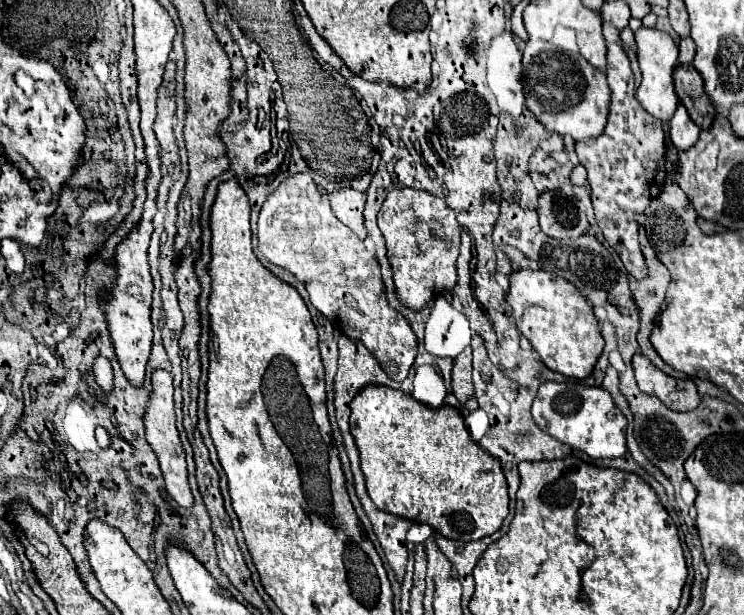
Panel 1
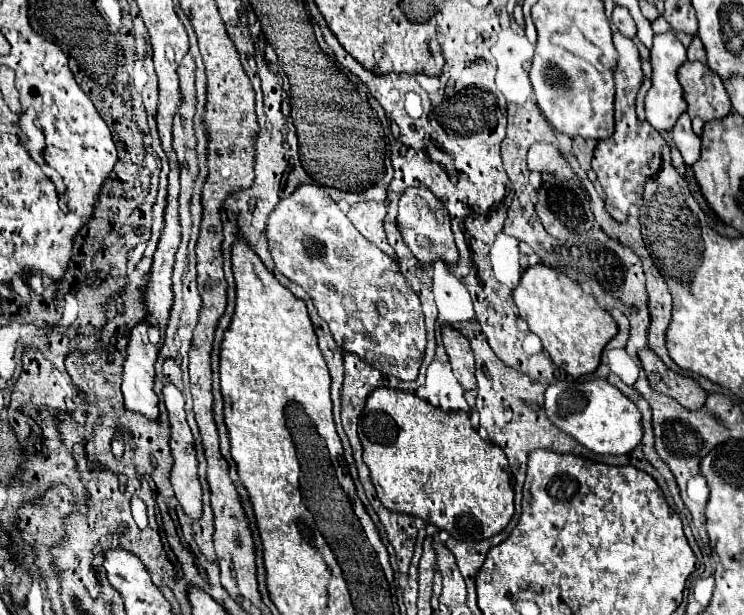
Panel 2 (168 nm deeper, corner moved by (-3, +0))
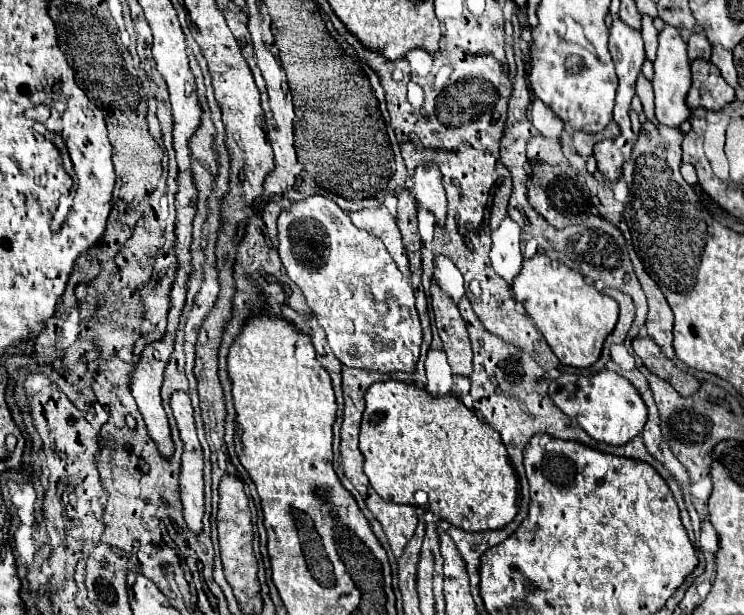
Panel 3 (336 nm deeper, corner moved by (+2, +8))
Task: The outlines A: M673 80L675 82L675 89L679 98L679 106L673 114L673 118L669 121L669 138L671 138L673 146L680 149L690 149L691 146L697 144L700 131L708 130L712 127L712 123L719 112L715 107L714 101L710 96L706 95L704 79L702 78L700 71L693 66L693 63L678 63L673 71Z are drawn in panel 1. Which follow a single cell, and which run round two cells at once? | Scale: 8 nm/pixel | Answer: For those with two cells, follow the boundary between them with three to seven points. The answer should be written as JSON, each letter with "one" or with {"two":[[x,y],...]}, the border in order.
{"A":{"two":[[679,103],[686,109],[690,120],[701,129]]}}

